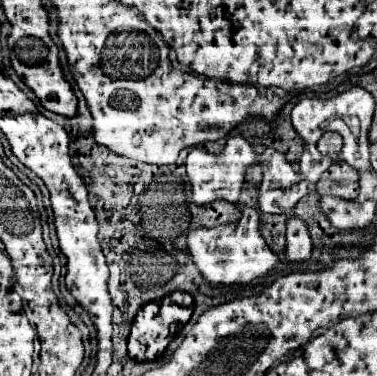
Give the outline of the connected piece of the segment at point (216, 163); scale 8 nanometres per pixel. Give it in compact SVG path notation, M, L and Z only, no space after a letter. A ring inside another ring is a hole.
M230 136L220 156L208 156L206 152L192 148L186 158L186 168L194 202L202 204L208 200L208 194L224 194L224 190L234 192L237 184L243 184L246 170L236 170L236 160L246 160L250 150L252 146L242 136Z

